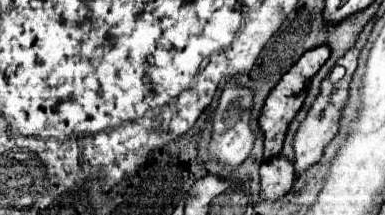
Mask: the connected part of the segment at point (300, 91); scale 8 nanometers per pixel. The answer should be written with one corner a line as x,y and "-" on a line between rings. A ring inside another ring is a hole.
319,45
319,49
309,49
283,77
281,81
277,83
277,87
269,93
267,101
265,101
265,107
261,111
261,117
259,117
259,125
265,133
265,159
271,159
275,155
281,153
283,149
283,141
285,141
285,135
287,135
287,129
289,129
289,123
293,121
293,117
299,113
299,109
303,107
303,101
307,97
307,83
309,79
325,65
327,57
331,55
331,49
327,49
325,45

